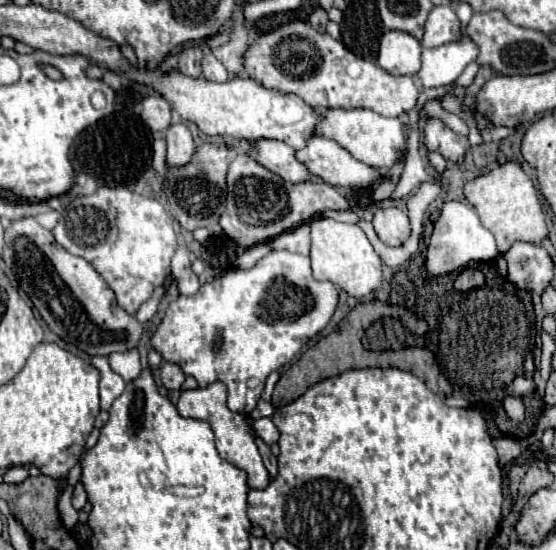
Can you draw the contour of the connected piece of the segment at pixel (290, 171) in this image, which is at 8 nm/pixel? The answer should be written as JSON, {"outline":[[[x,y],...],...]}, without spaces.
{"outline":[[[272,139],[254,141],[252,157],[266,169],[280,175],[284,181],[290,181],[290,183],[310,181],[308,167],[300,163],[296,159],[296,151],[282,141],[272,141]]]}

